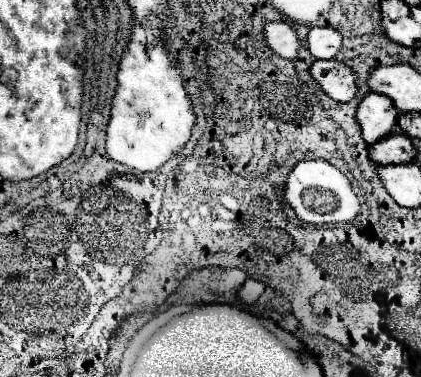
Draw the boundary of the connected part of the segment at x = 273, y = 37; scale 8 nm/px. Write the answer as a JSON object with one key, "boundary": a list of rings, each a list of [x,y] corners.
{"boundary":[[[275,20],[265,24],[265,38],[267,44],[275,50],[275,54],[283,58],[295,58],[301,50],[301,40],[297,28],[287,20]]]}

